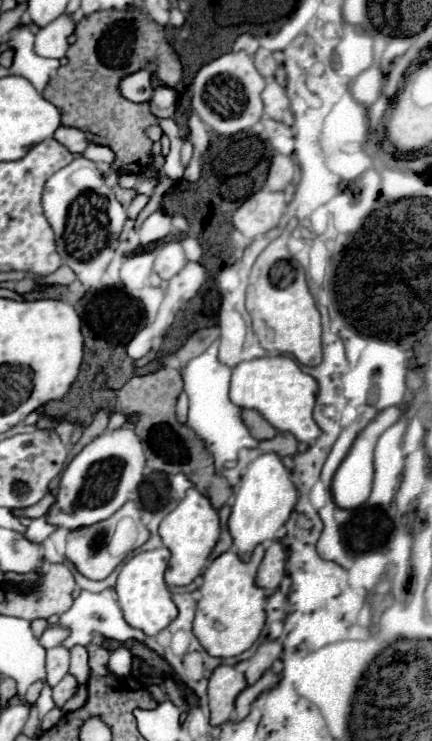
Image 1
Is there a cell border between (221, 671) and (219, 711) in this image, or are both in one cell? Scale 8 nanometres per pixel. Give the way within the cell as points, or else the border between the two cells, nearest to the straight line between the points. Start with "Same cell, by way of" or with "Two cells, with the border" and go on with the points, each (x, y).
Same cell, by way of (221, 691)

